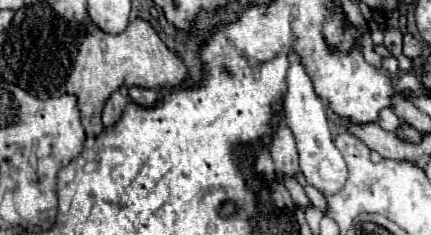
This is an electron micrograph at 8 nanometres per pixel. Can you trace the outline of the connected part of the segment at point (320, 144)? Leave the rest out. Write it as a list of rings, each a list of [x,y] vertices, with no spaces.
[[[292,49],[288,53],[288,73],[286,73],[286,93],[282,101],[282,121],[292,129],[296,137],[296,147],[300,155],[300,171],[306,175],[306,179],[324,195],[332,195],[334,191],[342,189],[342,183],[346,183],[346,163],[340,155],[340,151],[332,143],[332,135],[326,121],[326,109],[322,99],[314,91],[314,83],[300,59],[300,55]]]

